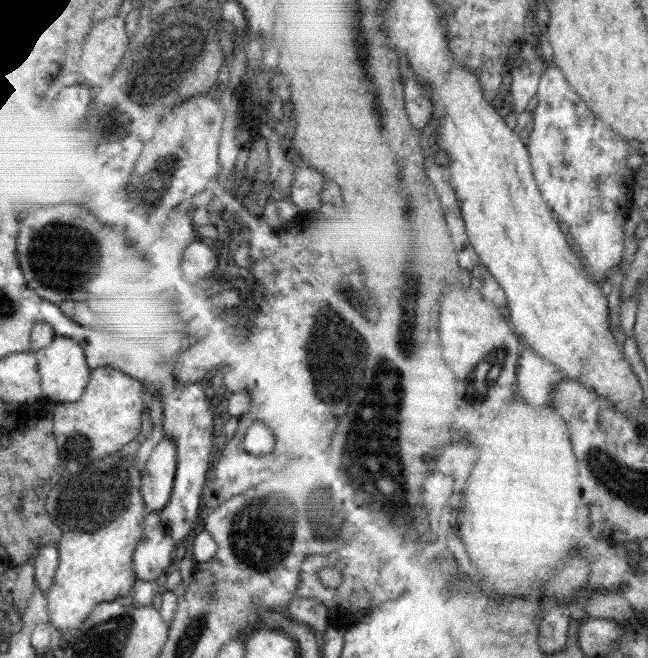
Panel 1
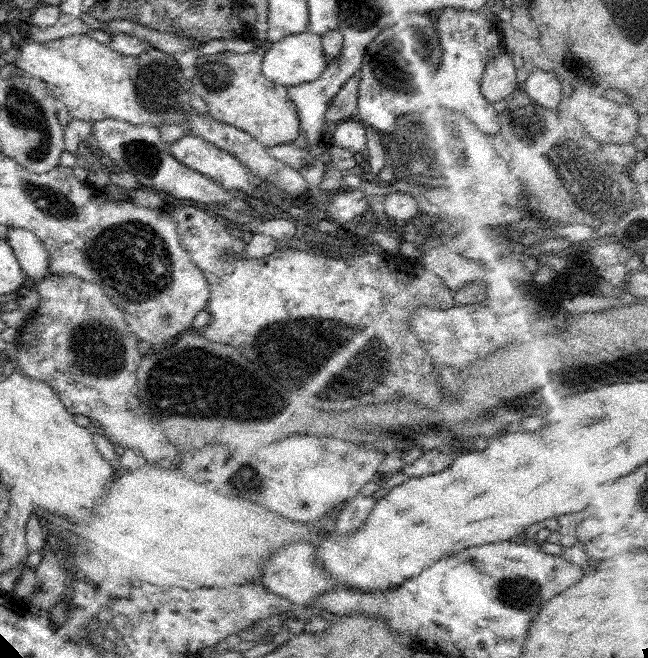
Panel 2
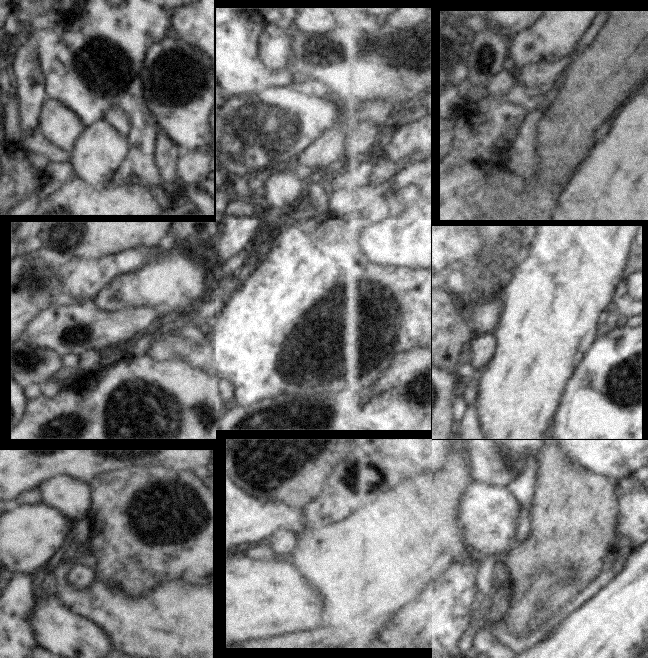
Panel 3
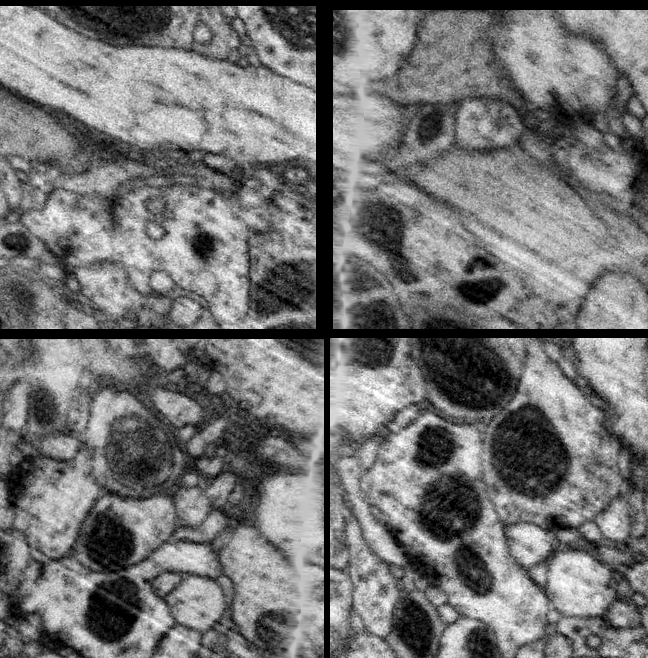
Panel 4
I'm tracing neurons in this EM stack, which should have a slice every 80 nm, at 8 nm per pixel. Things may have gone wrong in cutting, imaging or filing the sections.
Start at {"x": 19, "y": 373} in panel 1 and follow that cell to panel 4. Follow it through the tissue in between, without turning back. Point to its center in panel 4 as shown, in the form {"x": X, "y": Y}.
{"x": 179, "y": 649}

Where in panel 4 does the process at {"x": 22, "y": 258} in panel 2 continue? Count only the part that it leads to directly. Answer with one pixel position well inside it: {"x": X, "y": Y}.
{"x": 529, "y": 543}

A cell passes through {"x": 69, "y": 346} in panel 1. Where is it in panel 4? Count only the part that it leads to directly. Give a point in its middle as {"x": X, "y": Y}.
{"x": 198, "y": 602}

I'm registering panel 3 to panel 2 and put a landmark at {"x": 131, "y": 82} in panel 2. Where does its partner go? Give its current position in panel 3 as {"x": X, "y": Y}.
{"x": 18, "y": 292}

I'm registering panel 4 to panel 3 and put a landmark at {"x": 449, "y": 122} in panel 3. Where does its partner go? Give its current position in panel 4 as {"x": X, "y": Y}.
{"x": 80, "y": 265}

